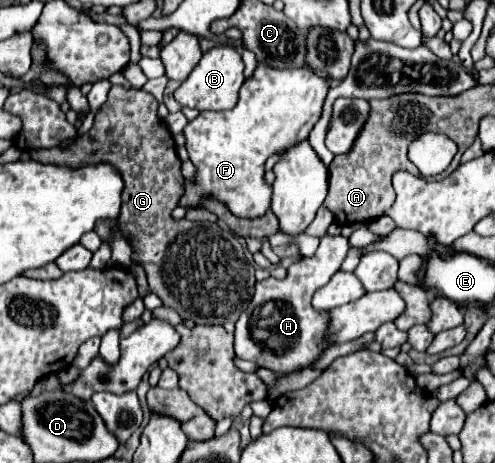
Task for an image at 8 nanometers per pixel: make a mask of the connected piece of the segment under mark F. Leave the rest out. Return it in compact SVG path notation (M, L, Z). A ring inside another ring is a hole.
M258 62L254 74L242 84L238 104L232 110L204 110L184 128L186 150L196 166L196 178L186 182L180 206L196 208L204 196L212 196L240 218L262 216L270 206L272 192L264 182L264 162L282 148L290 148L292 142L308 138L320 120L328 90L328 82L308 68L274 68Z

